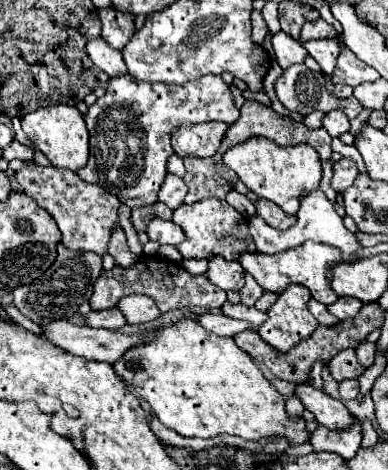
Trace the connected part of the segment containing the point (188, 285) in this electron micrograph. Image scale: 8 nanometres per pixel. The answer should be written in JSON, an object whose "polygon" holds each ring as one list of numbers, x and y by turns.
{"polygon":[[148,255,148,257,140,257,138,263,132,269,120,269,114,267,112,271,102,271,102,275,98,277,98,281,94,283,94,293,90,297,90,307,94,311,104,311,104,309,112,309,118,305,118,299,122,295,150,295,160,311,172,311,172,309,182,309,182,307,204,307,204,309,212,309,212,307,222,307,226,301,226,293,212,285,206,275,190,275,184,269,180,269,176,263,166,261,160,255]]}

